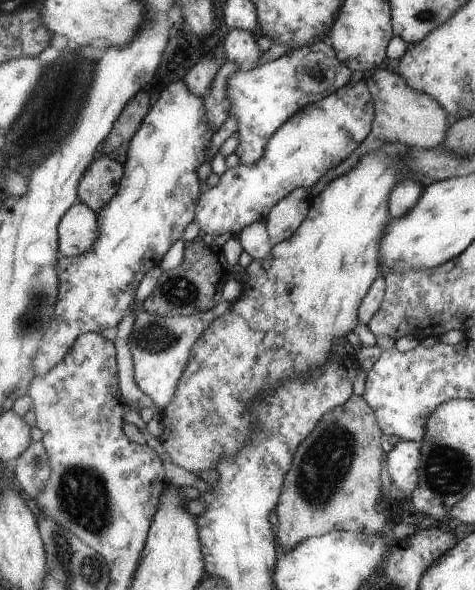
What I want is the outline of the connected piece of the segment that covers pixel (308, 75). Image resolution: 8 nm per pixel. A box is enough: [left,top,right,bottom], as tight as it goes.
[228,40,356,165]

